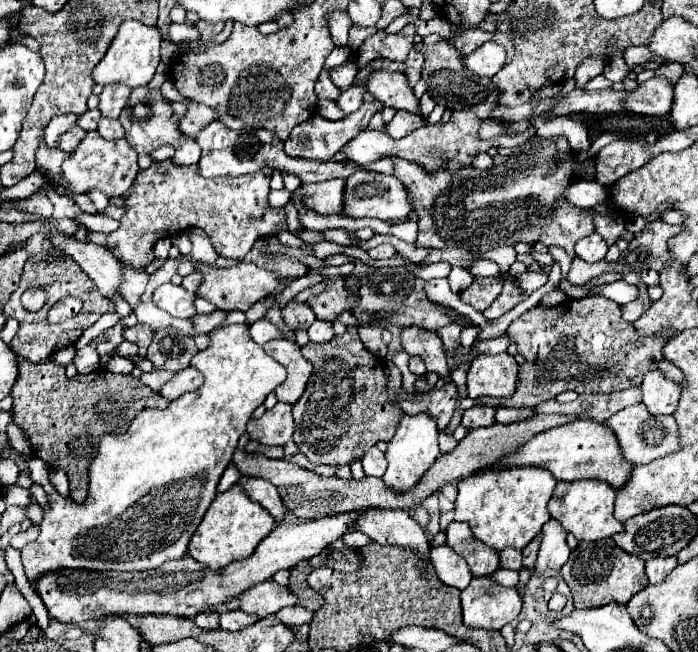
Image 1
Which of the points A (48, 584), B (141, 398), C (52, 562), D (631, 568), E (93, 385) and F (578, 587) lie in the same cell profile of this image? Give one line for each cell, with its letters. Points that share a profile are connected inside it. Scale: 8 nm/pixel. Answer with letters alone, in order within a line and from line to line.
A
B E
C
D F

